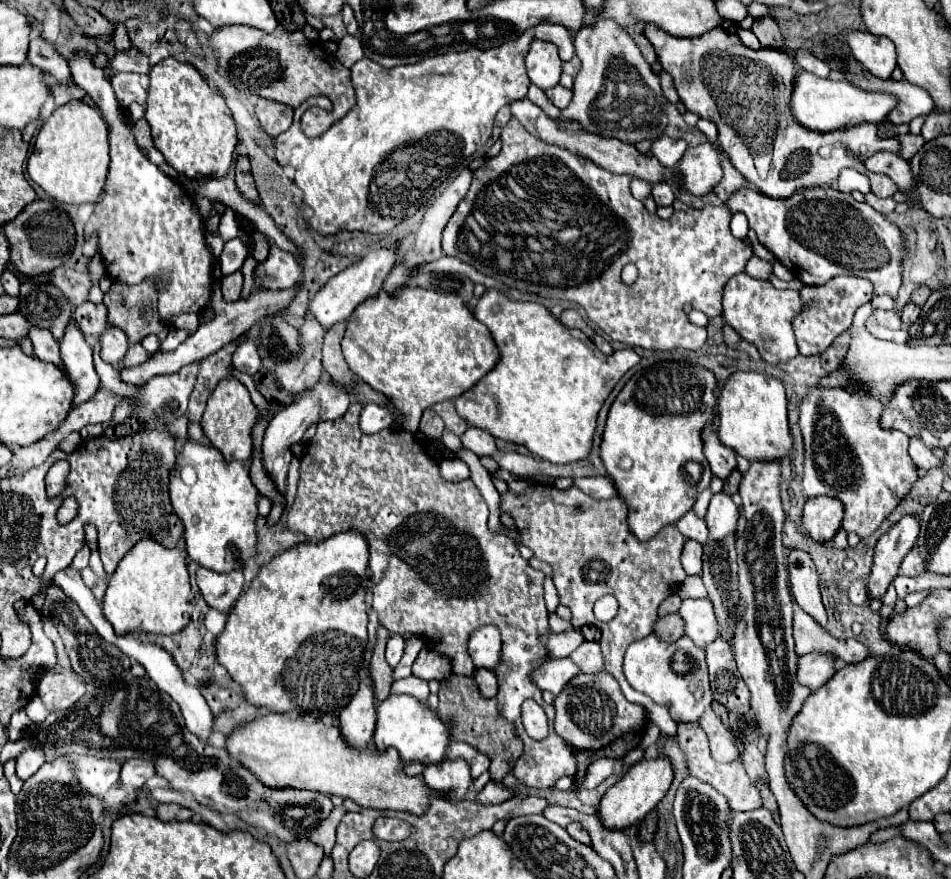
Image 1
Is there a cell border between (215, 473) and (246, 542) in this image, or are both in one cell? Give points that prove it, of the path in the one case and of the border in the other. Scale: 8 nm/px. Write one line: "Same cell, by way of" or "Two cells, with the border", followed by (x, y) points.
Same cell, by way of (223, 507)

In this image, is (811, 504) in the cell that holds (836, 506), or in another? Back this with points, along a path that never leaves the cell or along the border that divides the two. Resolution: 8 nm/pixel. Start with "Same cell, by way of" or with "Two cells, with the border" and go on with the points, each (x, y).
Same cell, by way of (823, 503)

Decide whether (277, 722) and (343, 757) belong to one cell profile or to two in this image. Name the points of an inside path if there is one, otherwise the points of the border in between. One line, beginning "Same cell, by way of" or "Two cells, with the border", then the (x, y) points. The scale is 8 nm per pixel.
Same cell, by way of (306, 758)

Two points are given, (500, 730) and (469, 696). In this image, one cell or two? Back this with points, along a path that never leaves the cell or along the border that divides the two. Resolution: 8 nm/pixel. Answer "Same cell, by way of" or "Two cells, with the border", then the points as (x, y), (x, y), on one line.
Same cell, by way of (487, 713)

